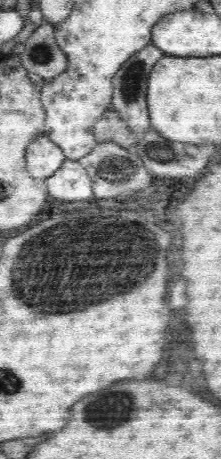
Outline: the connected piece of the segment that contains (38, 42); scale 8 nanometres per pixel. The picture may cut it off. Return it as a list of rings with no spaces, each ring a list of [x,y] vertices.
[[[43,19],[41,25],[24,43],[25,50],[20,53],[20,60],[25,69],[47,81],[59,76],[68,67],[67,56],[57,45],[55,36],[53,25]]]

